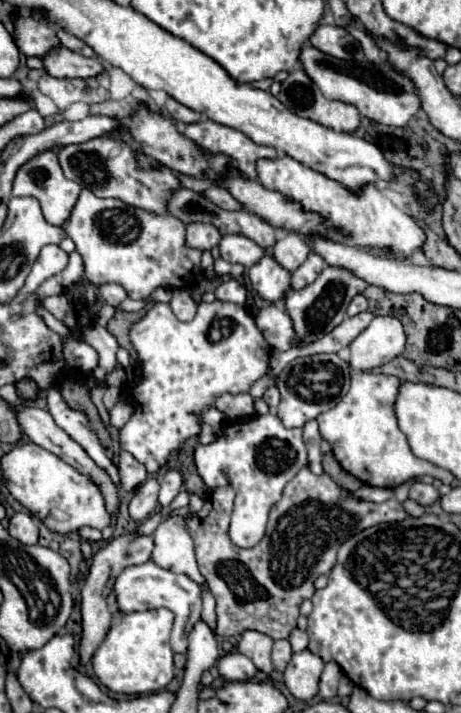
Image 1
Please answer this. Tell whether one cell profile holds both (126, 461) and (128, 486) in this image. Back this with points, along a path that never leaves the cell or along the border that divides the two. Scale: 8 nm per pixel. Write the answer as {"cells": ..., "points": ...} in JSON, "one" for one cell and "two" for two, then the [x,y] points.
{"cells":"one","points":[[123,468]]}

